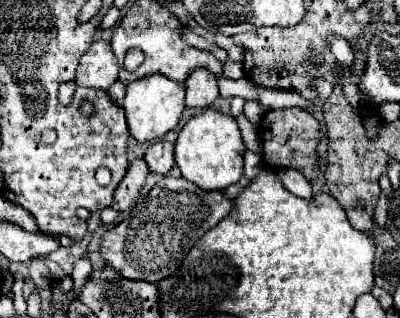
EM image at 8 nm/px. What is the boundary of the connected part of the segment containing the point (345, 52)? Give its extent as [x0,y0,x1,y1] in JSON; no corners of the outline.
[330,38,354,70]

